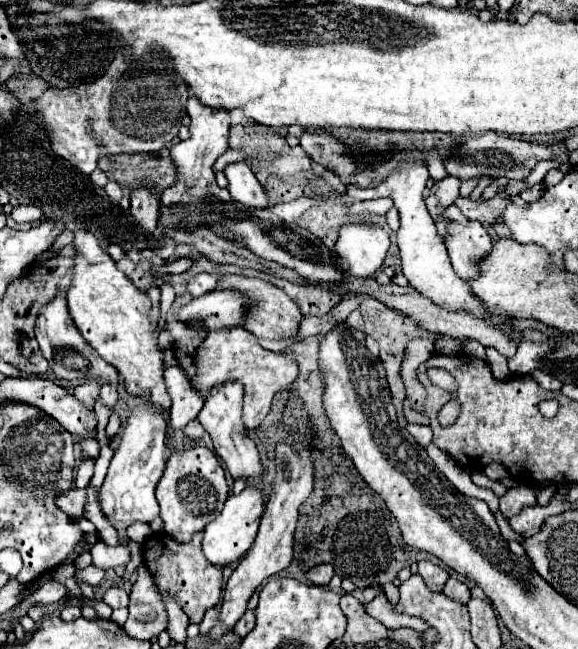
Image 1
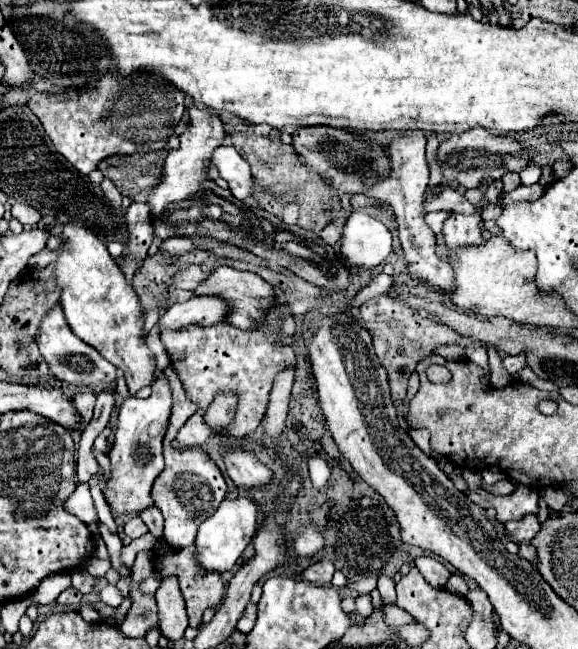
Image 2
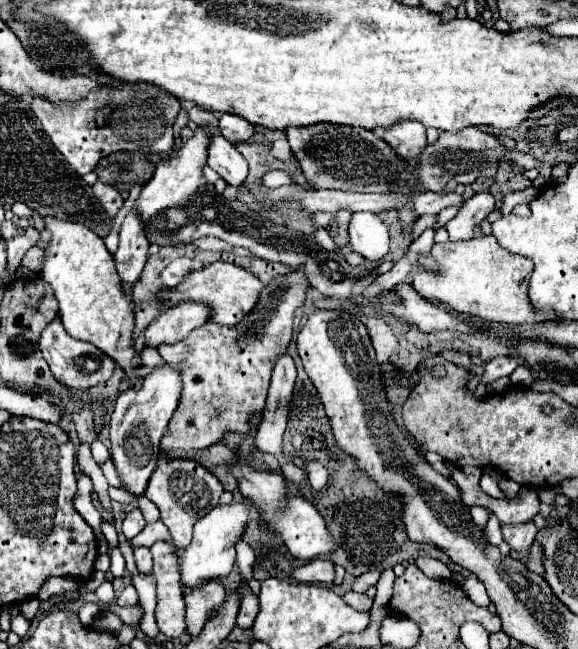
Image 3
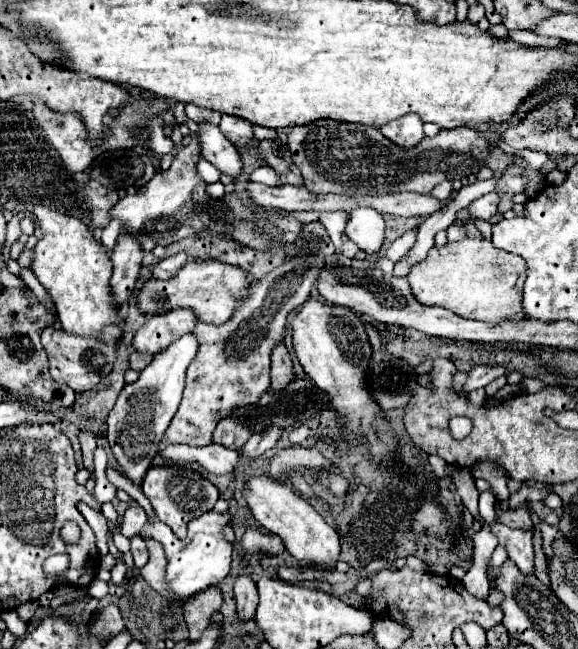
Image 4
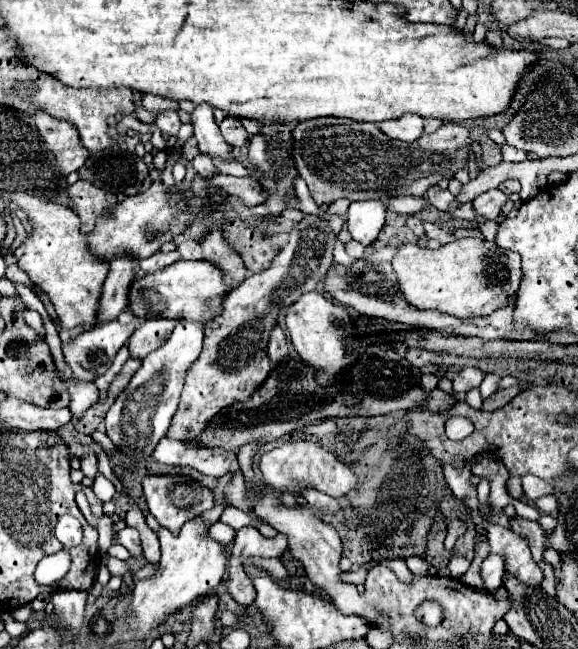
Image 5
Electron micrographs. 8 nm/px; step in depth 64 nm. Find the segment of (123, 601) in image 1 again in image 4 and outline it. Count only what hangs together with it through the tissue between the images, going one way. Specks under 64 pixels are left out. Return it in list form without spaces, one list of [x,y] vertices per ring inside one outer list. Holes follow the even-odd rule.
[[[94,580],[90,586],[88,586],[88,594],[96,600],[108,596],[108,582],[102,582],[102,580]]]

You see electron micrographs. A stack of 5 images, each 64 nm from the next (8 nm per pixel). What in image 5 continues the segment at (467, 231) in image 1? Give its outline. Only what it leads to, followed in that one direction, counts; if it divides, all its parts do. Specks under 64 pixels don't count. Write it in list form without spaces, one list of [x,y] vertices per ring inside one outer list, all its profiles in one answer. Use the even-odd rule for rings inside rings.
[[[488,190],[488,192],[480,194],[480,196],[472,202],[472,206],[474,206],[476,214],[494,220],[494,218],[500,214],[500,208],[502,208],[502,204],[504,204],[506,200],[508,200],[508,198],[500,198],[500,190]],[[422,221],[424,227],[425,235],[429,239],[438,239],[438,240],[456,240],[454,232],[441,232],[440,228],[437,228],[431,225],[428,221]]]

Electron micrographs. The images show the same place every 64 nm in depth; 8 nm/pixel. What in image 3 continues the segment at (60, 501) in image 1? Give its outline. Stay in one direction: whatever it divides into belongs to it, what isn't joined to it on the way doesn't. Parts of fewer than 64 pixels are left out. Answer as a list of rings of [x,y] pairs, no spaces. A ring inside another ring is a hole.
[[[88,476],[78,478],[78,492],[76,492],[72,504],[74,504],[74,510],[92,526],[96,540],[98,540],[98,550],[108,552],[108,542],[102,534],[102,514],[92,504],[92,480]]]

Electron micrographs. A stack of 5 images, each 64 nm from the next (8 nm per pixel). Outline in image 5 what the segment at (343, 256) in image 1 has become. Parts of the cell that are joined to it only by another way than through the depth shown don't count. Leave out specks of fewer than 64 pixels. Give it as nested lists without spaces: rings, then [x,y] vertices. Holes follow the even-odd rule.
[[[380,200],[352,202],[348,210],[348,232],[352,240],[358,240],[362,246],[372,246],[384,226],[386,208]]]

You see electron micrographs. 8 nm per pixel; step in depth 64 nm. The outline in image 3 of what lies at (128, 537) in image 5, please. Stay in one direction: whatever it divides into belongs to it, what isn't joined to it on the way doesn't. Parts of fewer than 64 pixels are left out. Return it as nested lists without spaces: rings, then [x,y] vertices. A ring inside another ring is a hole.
[[[136,548],[134,558],[136,558],[136,566],[140,574],[148,574],[152,570],[152,554],[148,548]]]

